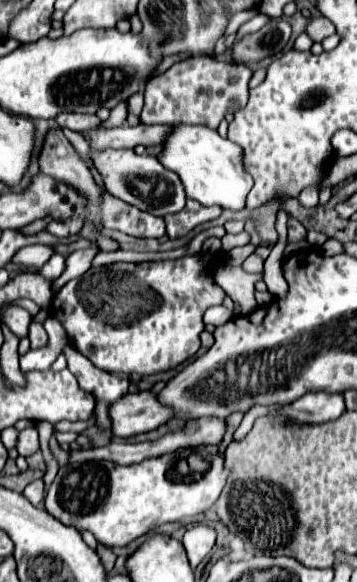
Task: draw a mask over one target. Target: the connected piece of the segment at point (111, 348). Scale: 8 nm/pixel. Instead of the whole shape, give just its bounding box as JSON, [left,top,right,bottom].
[50,253,226,375]

